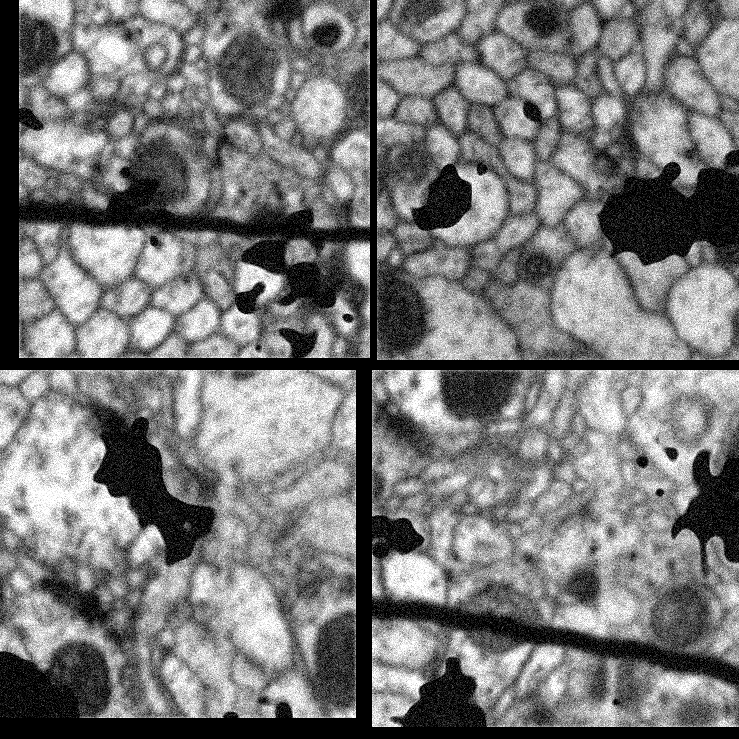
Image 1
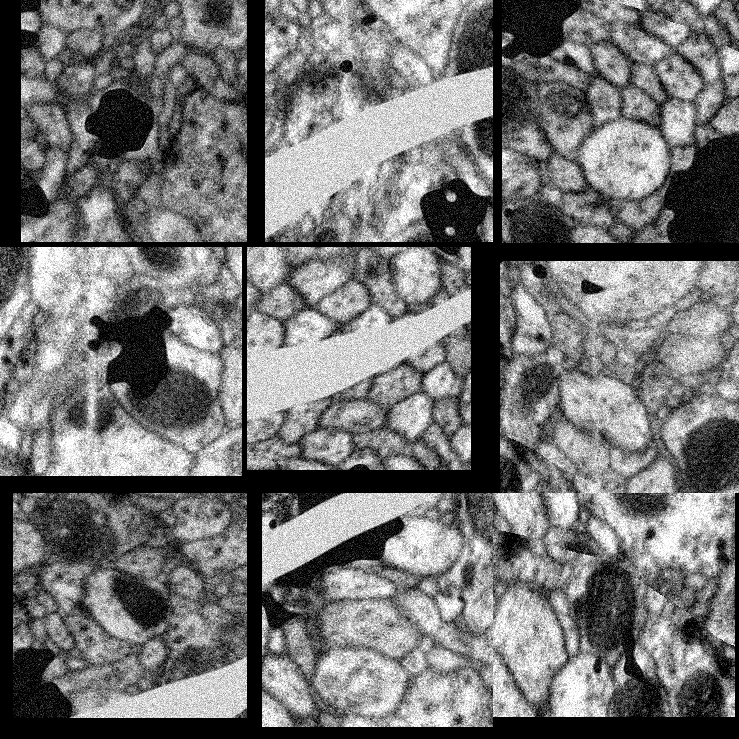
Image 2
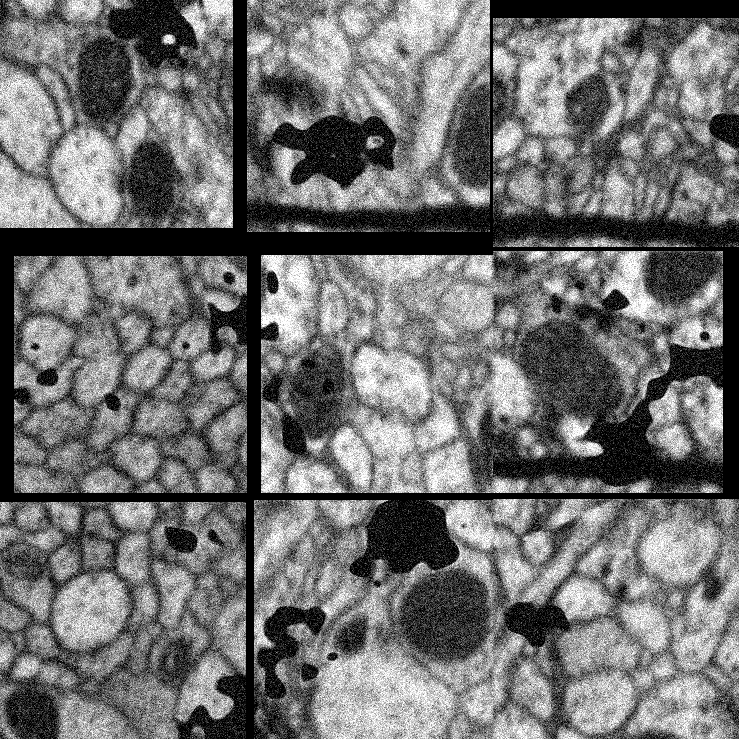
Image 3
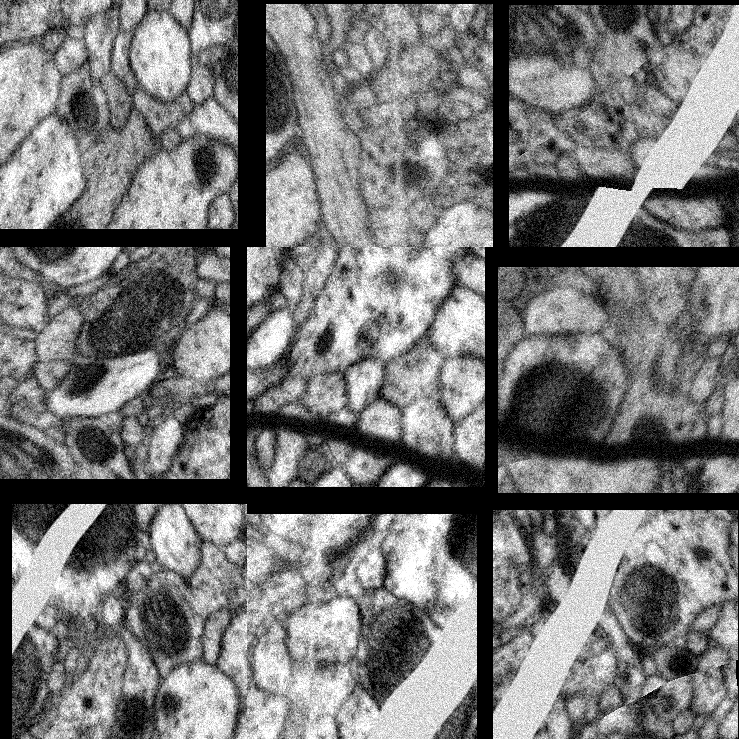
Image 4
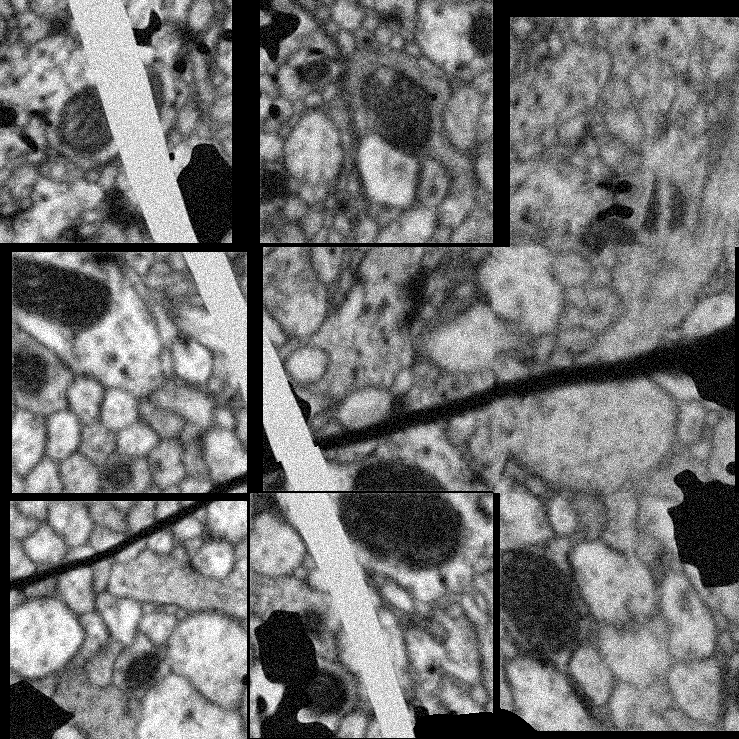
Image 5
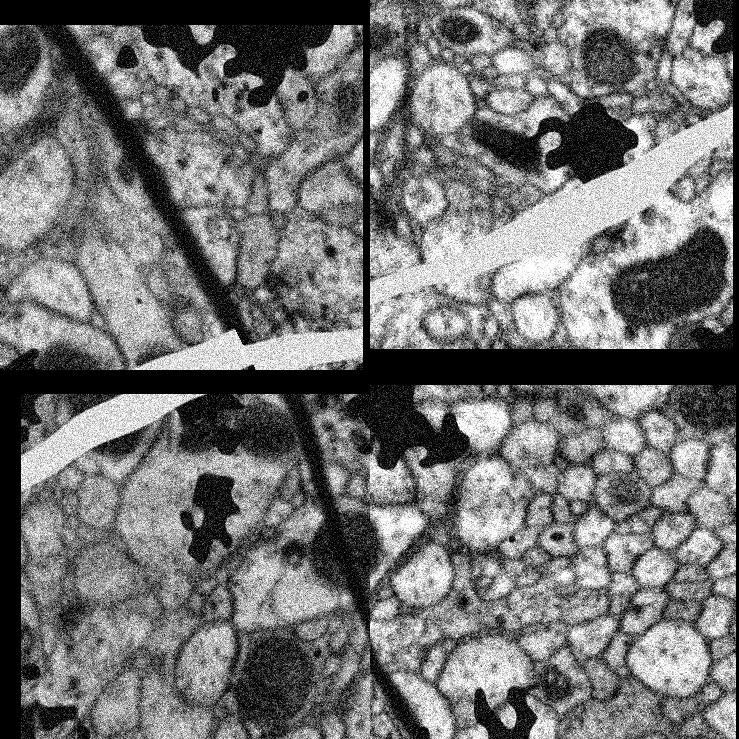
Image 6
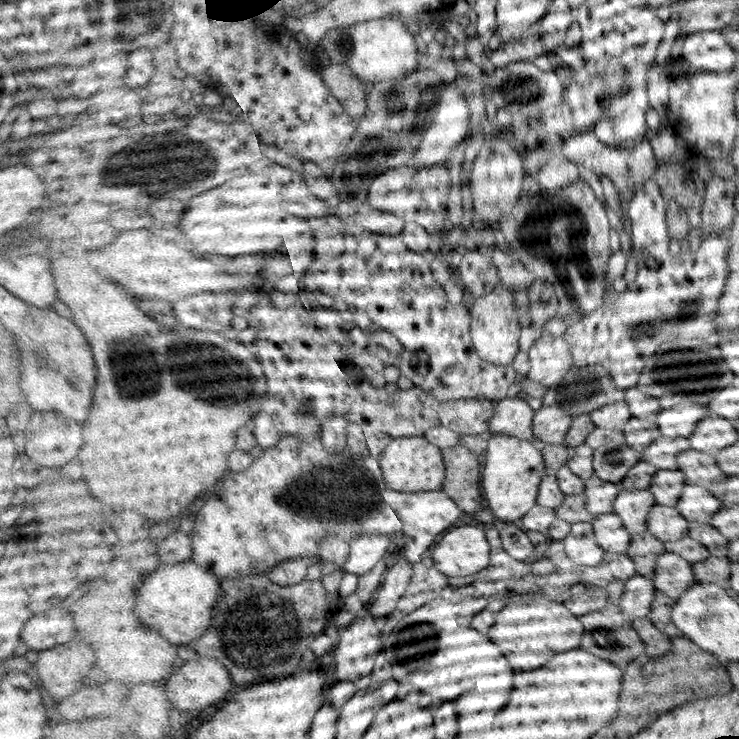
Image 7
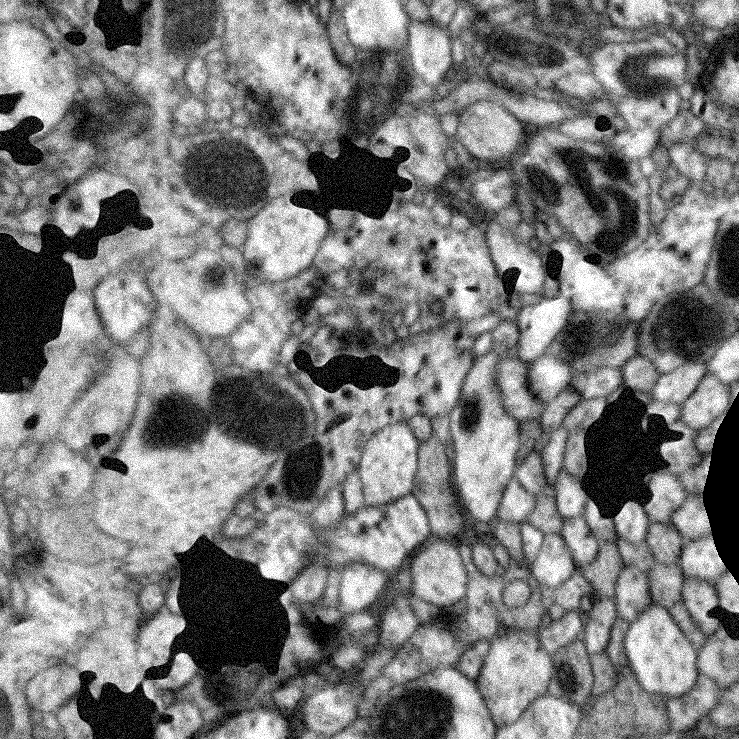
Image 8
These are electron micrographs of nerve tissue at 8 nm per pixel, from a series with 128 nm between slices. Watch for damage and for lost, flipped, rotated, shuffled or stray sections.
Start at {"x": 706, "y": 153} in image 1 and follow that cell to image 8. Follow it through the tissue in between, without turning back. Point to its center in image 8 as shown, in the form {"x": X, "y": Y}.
{"x": 439, "y": 576}

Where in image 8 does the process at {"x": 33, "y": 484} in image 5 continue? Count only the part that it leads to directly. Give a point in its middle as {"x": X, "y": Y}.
{"x": 674, "y": 446}

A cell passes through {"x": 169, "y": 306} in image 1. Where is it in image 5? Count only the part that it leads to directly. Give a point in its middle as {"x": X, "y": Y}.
{"x": 120, "y": 409}

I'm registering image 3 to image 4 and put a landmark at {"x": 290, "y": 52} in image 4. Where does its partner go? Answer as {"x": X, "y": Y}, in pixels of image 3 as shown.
{"x": 449, "y": 91}

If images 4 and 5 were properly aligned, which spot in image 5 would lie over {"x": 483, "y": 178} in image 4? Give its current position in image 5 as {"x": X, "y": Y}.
{"x": 550, "y": 233}

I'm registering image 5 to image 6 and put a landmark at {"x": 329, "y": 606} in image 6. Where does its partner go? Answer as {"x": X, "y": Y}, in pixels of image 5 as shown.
{"x": 450, "y": 579}

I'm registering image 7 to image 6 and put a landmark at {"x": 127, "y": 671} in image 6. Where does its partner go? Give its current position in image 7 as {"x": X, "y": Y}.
{"x": 70, "y": 591}

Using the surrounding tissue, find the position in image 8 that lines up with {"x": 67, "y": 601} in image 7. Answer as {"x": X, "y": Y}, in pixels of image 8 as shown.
{"x": 75, "y": 652}

